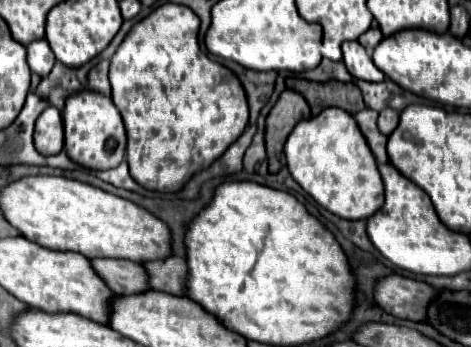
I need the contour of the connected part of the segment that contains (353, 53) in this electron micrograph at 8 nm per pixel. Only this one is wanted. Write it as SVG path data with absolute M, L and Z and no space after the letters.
M344 41L342 43L342 61L346 63L346 69L352 77L364 79L364 81L382 81L382 71L374 65L370 55L364 51L364 47L358 41Z

